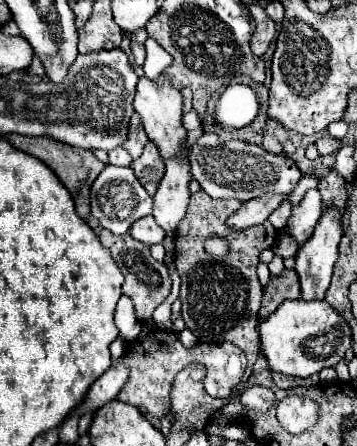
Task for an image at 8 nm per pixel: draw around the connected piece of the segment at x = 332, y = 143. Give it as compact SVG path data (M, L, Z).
M321 135L321 137L315 141L315 147L319 149L321 155L331 155L331 153L339 151L341 141L335 139L335 137L329 137L329 135Z

